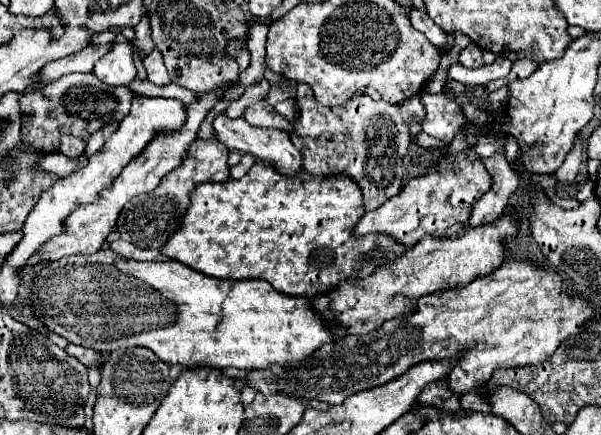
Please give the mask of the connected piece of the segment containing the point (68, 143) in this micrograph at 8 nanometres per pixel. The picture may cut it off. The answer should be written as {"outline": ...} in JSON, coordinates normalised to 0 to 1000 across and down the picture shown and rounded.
{"outline":[[[103,313],[100,349],[110,354],[110,359],[116,359],[116,363],[130,363],[130,359],[136,359],[140,336],[143,336],[143,326],[133,322],[133,317],[123,317],[123,313]]]}

